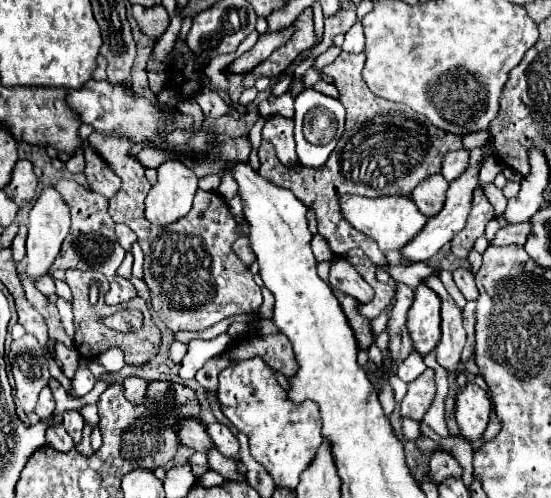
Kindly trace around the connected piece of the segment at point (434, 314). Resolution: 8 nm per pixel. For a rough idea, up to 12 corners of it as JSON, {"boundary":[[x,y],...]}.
{"boundary":[[418,284],[408,332],[422,356],[440,340],[440,300]]}

